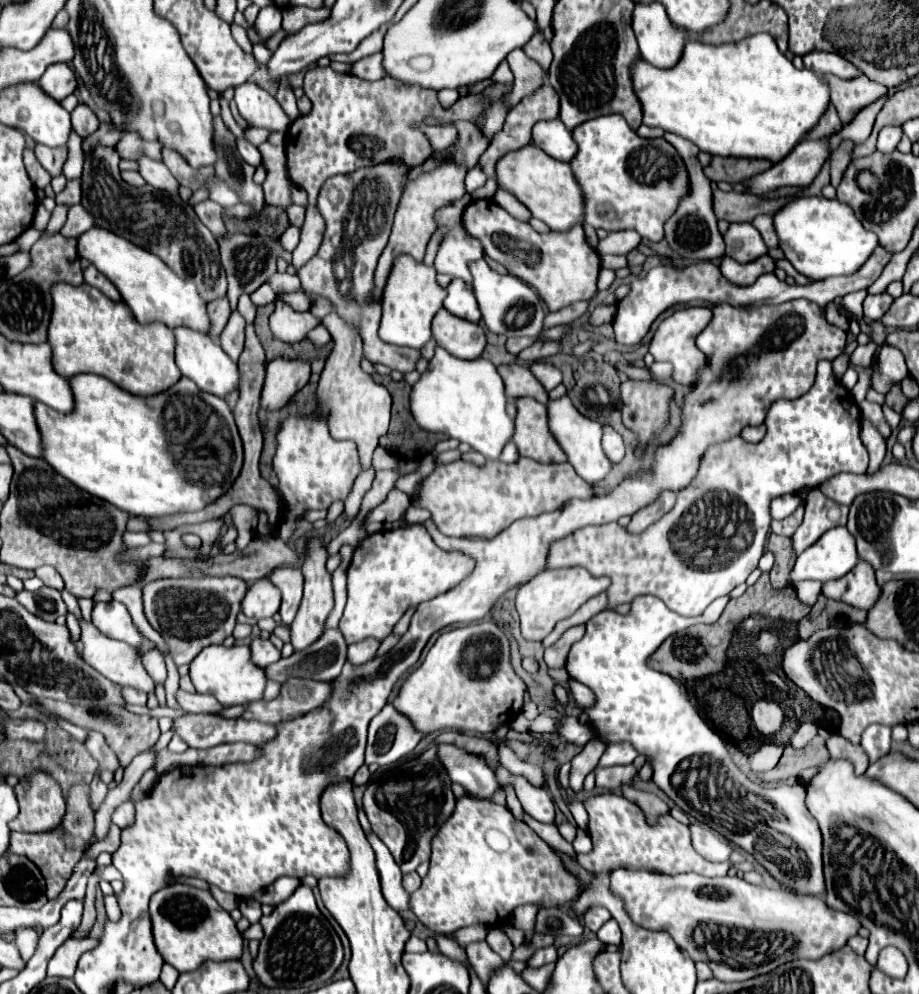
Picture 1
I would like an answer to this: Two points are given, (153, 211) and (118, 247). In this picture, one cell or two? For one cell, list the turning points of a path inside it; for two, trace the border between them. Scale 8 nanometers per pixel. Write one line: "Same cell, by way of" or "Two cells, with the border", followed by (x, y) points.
Two cells, with the border (93, 227), (113, 232), (129, 240), (132, 244), (152, 252), (153, 255), (161, 258), (180, 278), (194, 284)

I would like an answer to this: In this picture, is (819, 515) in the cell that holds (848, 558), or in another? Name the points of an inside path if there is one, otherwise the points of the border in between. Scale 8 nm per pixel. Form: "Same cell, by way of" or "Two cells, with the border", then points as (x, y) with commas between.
Two cells, with the border (803, 552), (816, 544), (828, 530), (838, 526), (847, 527)

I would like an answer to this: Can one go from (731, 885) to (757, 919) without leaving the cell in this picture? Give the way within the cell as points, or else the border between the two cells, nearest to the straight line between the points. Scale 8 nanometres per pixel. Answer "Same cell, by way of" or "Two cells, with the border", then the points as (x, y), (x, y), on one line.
Same cell, by way of (750, 899)

